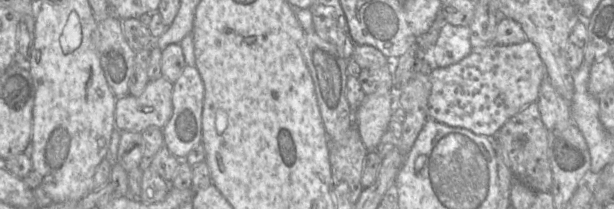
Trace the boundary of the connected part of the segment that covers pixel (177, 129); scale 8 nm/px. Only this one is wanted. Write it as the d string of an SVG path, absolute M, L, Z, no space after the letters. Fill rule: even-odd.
M186 65L179 78L173 83L172 116L162 128L164 145L178 159L187 154L202 141L202 110L204 100L204 82L197 67Z

